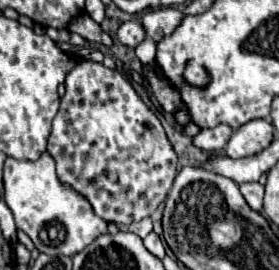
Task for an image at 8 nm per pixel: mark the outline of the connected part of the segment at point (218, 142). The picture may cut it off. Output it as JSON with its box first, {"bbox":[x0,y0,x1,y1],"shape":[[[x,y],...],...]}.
{"bbox":[192,124,232,152],"shape":[[[220,124],[212,130],[200,130],[196,136],[192,136],[192,144],[200,150],[206,150],[206,152],[220,152],[226,142],[230,140],[232,136],[232,128],[226,126],[226,124]]]}

